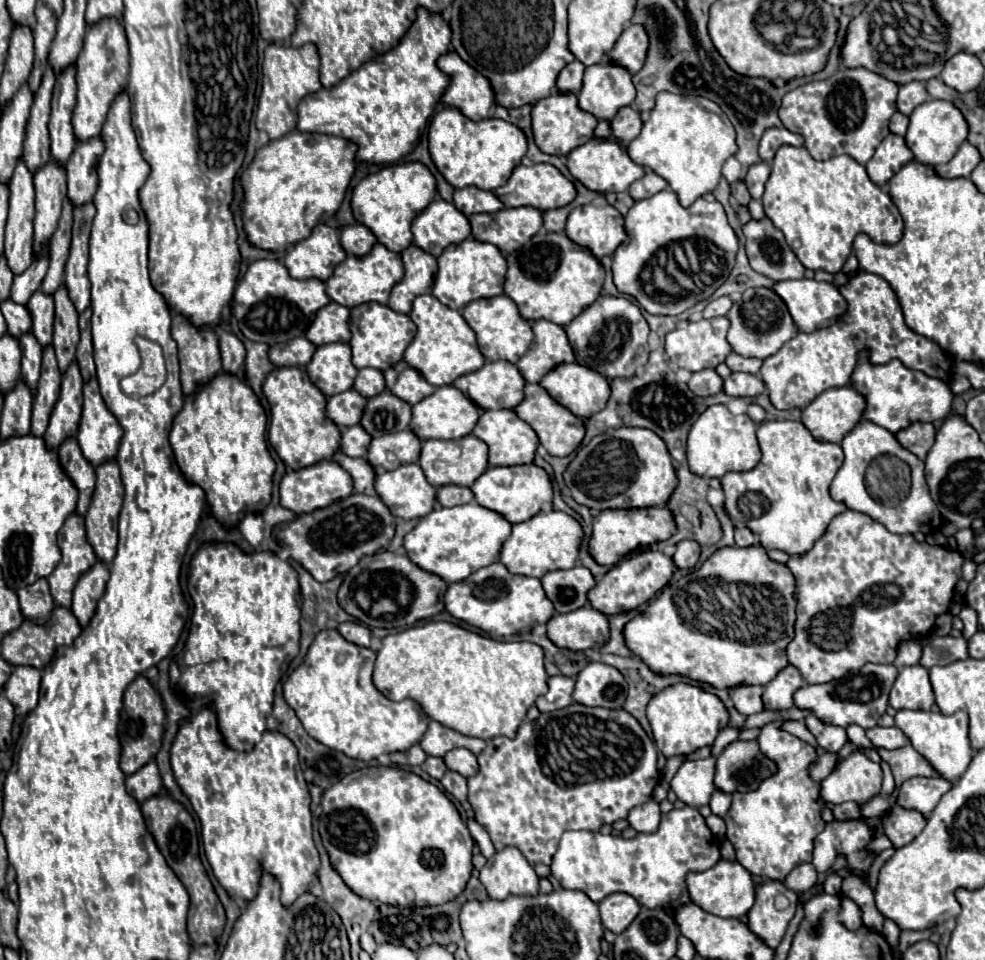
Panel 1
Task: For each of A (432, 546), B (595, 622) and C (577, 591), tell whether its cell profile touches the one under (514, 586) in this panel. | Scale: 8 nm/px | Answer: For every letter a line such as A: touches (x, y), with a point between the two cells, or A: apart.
A: touches (473, 573)
B: touches (550, 618)
C: touches (547, 597)

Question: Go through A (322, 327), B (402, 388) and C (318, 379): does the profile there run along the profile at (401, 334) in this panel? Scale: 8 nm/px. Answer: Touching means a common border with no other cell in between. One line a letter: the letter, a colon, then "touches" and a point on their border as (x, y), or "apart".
A: touches (348, 327)
B: touches (393, 364)
C: touches (351, 357)

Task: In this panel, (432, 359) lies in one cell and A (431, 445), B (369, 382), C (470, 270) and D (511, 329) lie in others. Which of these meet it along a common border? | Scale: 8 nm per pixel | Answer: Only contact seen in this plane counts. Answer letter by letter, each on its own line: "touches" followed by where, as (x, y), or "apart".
A: apart
B: apart
C: touches (444, 304)
D: touches (475, 336)

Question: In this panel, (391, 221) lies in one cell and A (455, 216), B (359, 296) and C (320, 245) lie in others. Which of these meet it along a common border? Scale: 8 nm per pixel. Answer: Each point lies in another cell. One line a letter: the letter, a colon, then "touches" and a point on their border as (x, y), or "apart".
A: touches (416, 216)
B: touches (388, 248)
C: apart

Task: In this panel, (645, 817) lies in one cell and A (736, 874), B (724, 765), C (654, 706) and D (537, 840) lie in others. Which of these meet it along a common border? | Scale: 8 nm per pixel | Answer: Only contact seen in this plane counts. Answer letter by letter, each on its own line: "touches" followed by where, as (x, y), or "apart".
A: apart
B: apart
C: apart
D: touches (637, 805)

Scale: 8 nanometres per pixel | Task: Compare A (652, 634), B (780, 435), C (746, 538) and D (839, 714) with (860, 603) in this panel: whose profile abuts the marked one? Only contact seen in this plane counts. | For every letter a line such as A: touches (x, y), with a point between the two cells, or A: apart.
A: touches (795, 611)
B: touches (822, 536)
C: apart
D: touches (848, 673)

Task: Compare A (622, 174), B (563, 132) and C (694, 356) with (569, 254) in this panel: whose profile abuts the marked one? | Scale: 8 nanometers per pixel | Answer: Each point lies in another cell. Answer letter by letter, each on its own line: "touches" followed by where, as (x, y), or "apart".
A: apart
B: apart
C: apart

